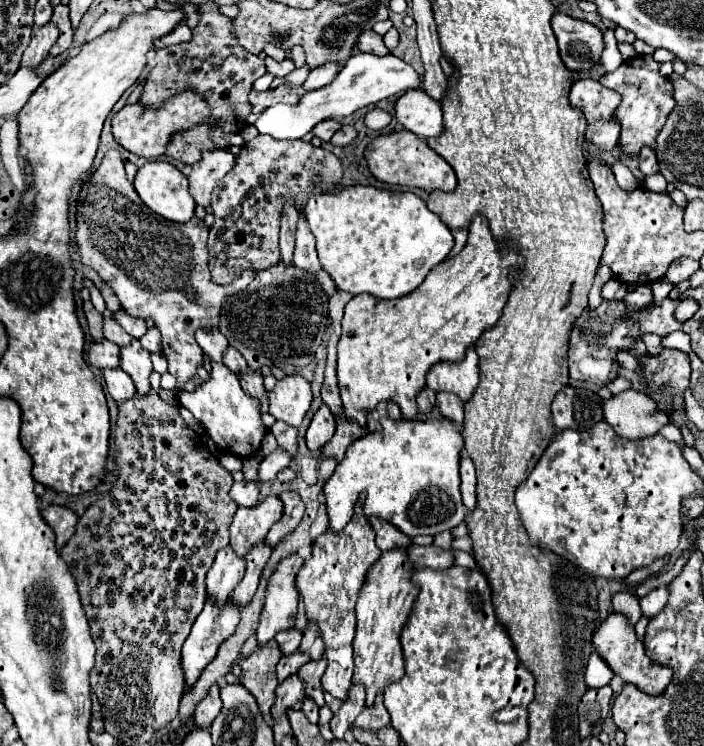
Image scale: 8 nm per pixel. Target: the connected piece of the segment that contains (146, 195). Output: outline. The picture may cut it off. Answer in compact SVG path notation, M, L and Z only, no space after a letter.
M146 162L142 168L138 168L138 174L134 178L134 188L138 196L144 200L144 204L174 222L188 222L194 216L194 198L188 192L188 178L172 164L168 162Z

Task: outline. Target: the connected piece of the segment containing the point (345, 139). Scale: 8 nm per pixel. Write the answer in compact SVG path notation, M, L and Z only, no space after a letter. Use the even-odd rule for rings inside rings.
M342 126L334 136L332 136L332 144L334 146L346 146L346 144L350 144L352 140L356 138L356 130L352 128L352 126Z

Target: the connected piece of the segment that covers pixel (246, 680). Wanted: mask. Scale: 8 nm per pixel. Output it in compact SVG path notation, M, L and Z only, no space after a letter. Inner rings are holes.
M270 640L264 646L256 646L256 650L242 660L242 672L238 676L240 684L256 698L262 718L268 726L274 724L270 708L274 702L274 690L278 686L276 664L280 658L280 646L274 640Z

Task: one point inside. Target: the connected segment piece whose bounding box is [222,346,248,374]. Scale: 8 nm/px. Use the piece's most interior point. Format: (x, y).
(233, 359)

